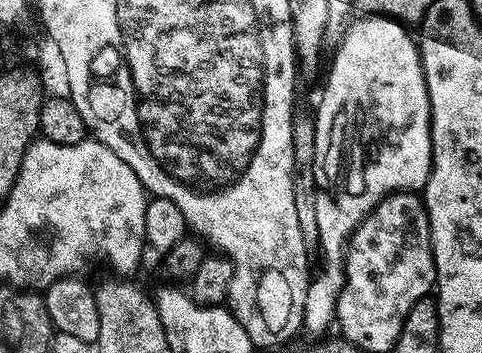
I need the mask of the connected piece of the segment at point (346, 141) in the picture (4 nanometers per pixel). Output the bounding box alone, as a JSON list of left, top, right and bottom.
[302,16,431,335]

